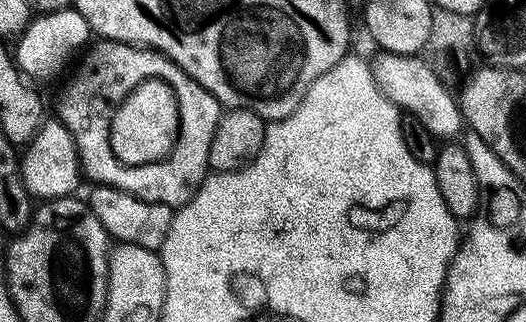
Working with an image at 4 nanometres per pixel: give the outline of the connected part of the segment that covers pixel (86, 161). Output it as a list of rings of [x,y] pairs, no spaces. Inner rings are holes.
[[[97,40],[80,58],[77,71],[70,76],[69,83],[62,88],[61,95],[57,98],[55,118],[68,128],[75,140],[84,177],[88,181],[90,178],[90,183],[119,188],[148,202],[158,202],[174,208],[186,206],[201,187],[205,175],[210,173],[211,140],[223,113],[221,102],[157,50],[129,46],[126,42]],[[152,78],[165,81],[174,89],[178,100],[178,116],[181,118],[178,136],[172,152],[165,159],[142,166],[128,166],[115,156],[114,149],[111,148],[109,133],[112,114],[140,82]]]

